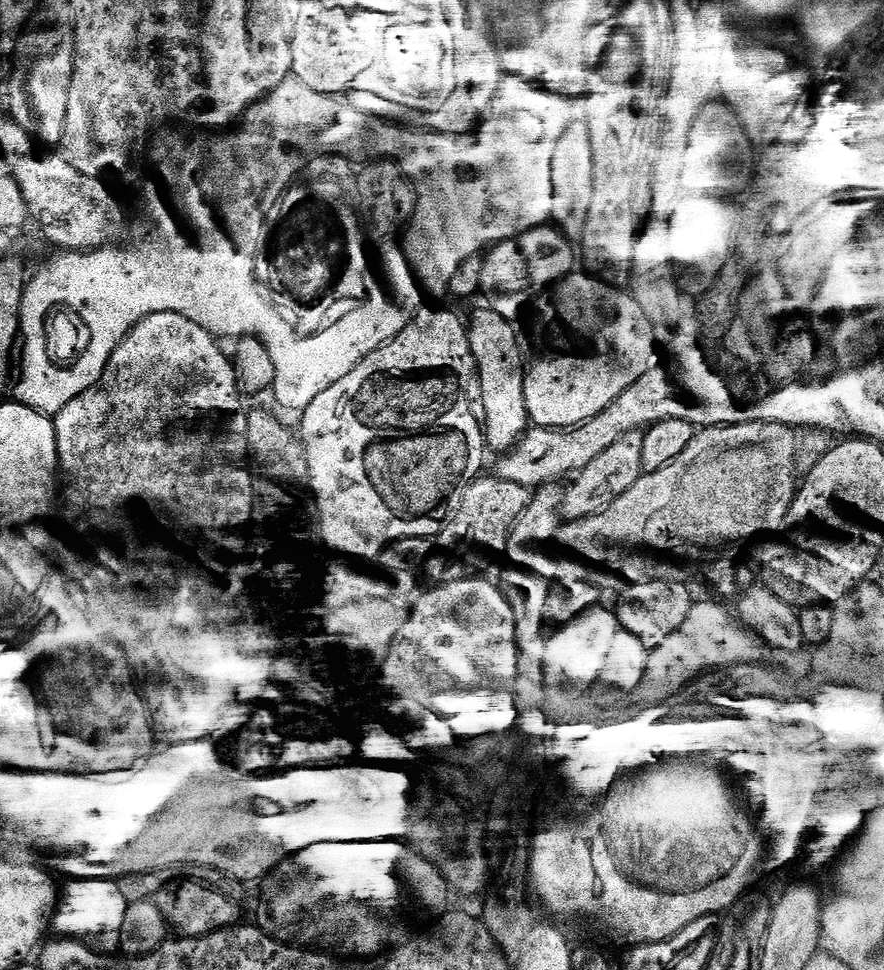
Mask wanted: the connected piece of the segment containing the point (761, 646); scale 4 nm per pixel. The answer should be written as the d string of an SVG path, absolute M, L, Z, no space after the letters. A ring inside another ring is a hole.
M715 599L712 600L704 600L701 602L693 603L692 609L690 610L690 614L686 618L686 622L682 622L682 626L678 626L678 630L674 630L674 634L670 634L670 638L666 638L666 642L662 642L662 646L658 646L657 648L651 649L648 653L648 665L646 666L646 674L642 678L642 682L640 683L640 691L638 693L639 699L644 699L643 703L648 706L655 706L657 704L663 704L665 702L671 701L673 698L671 696L676 696L680 691L683 690L684 687L687 686L691 680L696 680L699 678L703 672L712 672L715 668L724 668L723 670L731 670L737 666L760 666L765 663L764 659L770 655L770 649L767 644L764 643L763 640L760 639L759 636L753 634L745 625L741 624L739 619L731 611L729 613L726 609L723 608L720 603Z

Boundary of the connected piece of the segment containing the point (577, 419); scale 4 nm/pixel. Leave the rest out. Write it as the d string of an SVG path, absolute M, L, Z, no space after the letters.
M569 274L547 293L548 300L539 301L536 325L532 328L532 344L536 347L536 357L527 361L524 374L524 393L528 419L538 428L572 428L575 424L594 418L622 390L634 386L642 374L657 359L657 329L642 314L642 306L627 291L614 288L597 280L591 274L576 276Z

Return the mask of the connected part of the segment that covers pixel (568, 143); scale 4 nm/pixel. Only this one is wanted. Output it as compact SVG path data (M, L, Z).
M583 122L569 123L562 138L558 138L558 146L554 146L554 158L550 158L550 182L552 183L551 223L559 228L569 240L579 241L586 226L591 192L594 187L590 140Z

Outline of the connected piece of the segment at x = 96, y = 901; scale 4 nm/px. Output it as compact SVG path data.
M73 880L67 881L68 889L62 892L62 899L52 917L52 928L60 938L81 941L104 954L112 954L120 947L122 924L126 922L130 901L122 894L115 880Z

